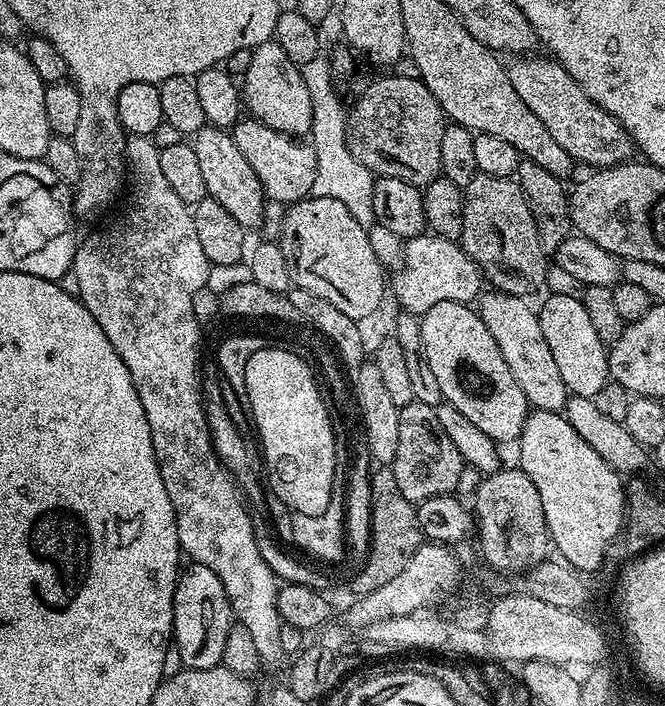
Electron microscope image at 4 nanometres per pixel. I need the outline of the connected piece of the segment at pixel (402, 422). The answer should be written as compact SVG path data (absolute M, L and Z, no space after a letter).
M417 400L400 409L398 454L394 454L390 467L398 481L398 490L402 490L402 495L414 505L422 503L426 498L455 493L455 488L466 473L462 454L458 454L446 430L442 430L442 422L438 422L435 407Z

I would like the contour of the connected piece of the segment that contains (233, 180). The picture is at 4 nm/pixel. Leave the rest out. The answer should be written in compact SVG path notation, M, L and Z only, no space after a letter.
M206 126L196 132L191 146L198 158L209 197L214 202L219 202L231 214L234 222L238 222L238 226L245 230L258 227L264 220L264 204L266 205L262 182L258 182L258 174L254 174L250 162L246 162L242 155L242 150L238 150L231 131Z

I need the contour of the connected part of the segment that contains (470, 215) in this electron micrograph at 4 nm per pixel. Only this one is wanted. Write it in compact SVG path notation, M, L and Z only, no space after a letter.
M477 174L462 191L464 213L458 243L480 268L483 279L487 283L489 280L495 291L511 296L528 298L531 292L543 289L550 260L538 238L534 214L530 214L526 194L522 194L519 182L511 176L494 178Z

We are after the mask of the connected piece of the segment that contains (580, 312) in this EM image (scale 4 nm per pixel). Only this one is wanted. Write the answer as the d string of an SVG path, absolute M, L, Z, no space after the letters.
M549 295L544 305L539 305L538 315L542 334L550 345L550 354L562 373L562 382L566 382L569 393L573 396L594 397L610 379L608 374L608 348L598 338L594 325L586 315L586 306L579 295Z

